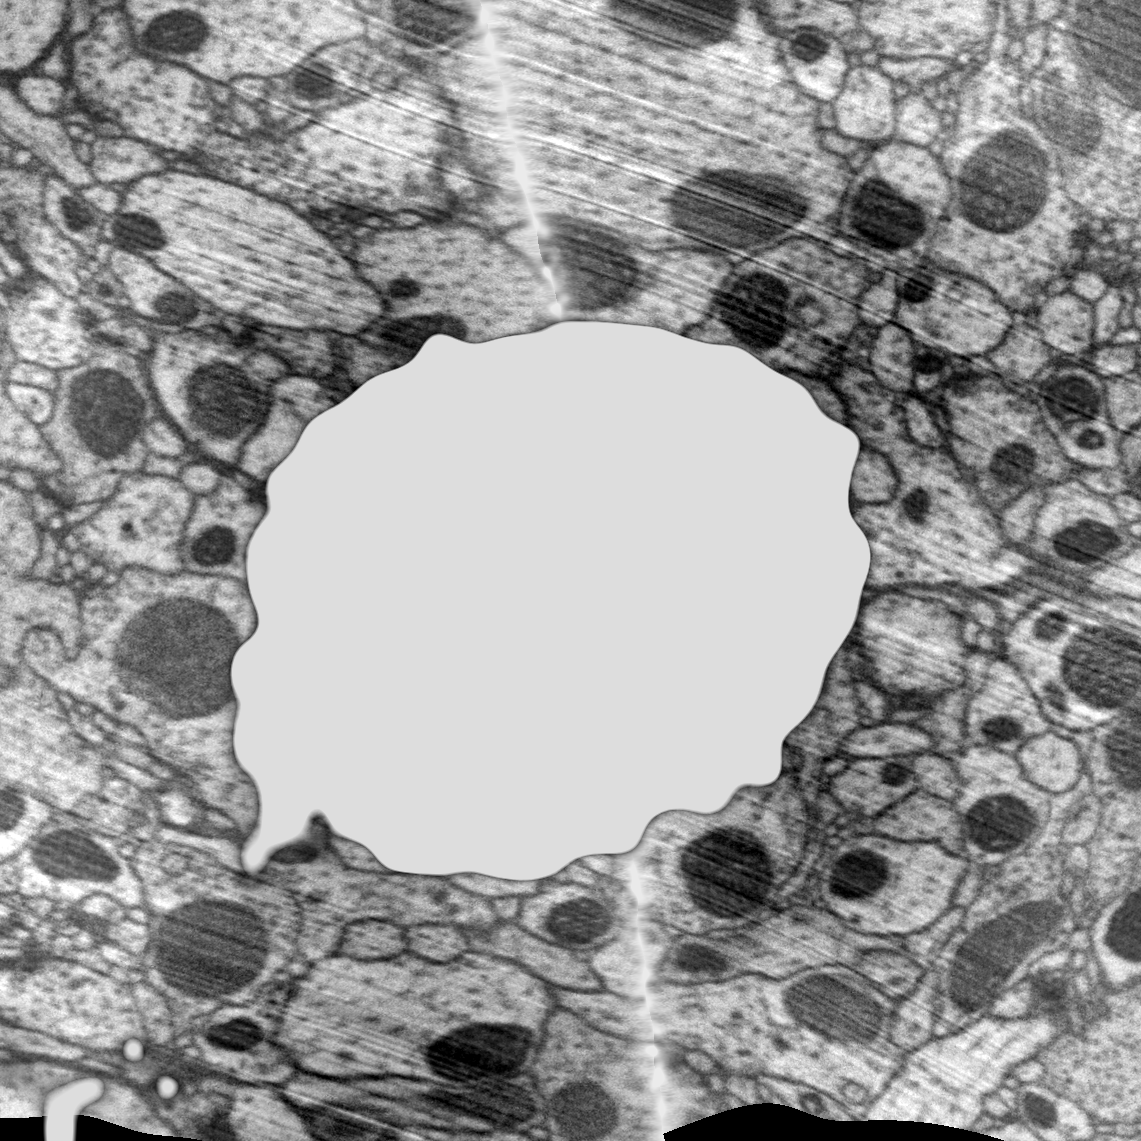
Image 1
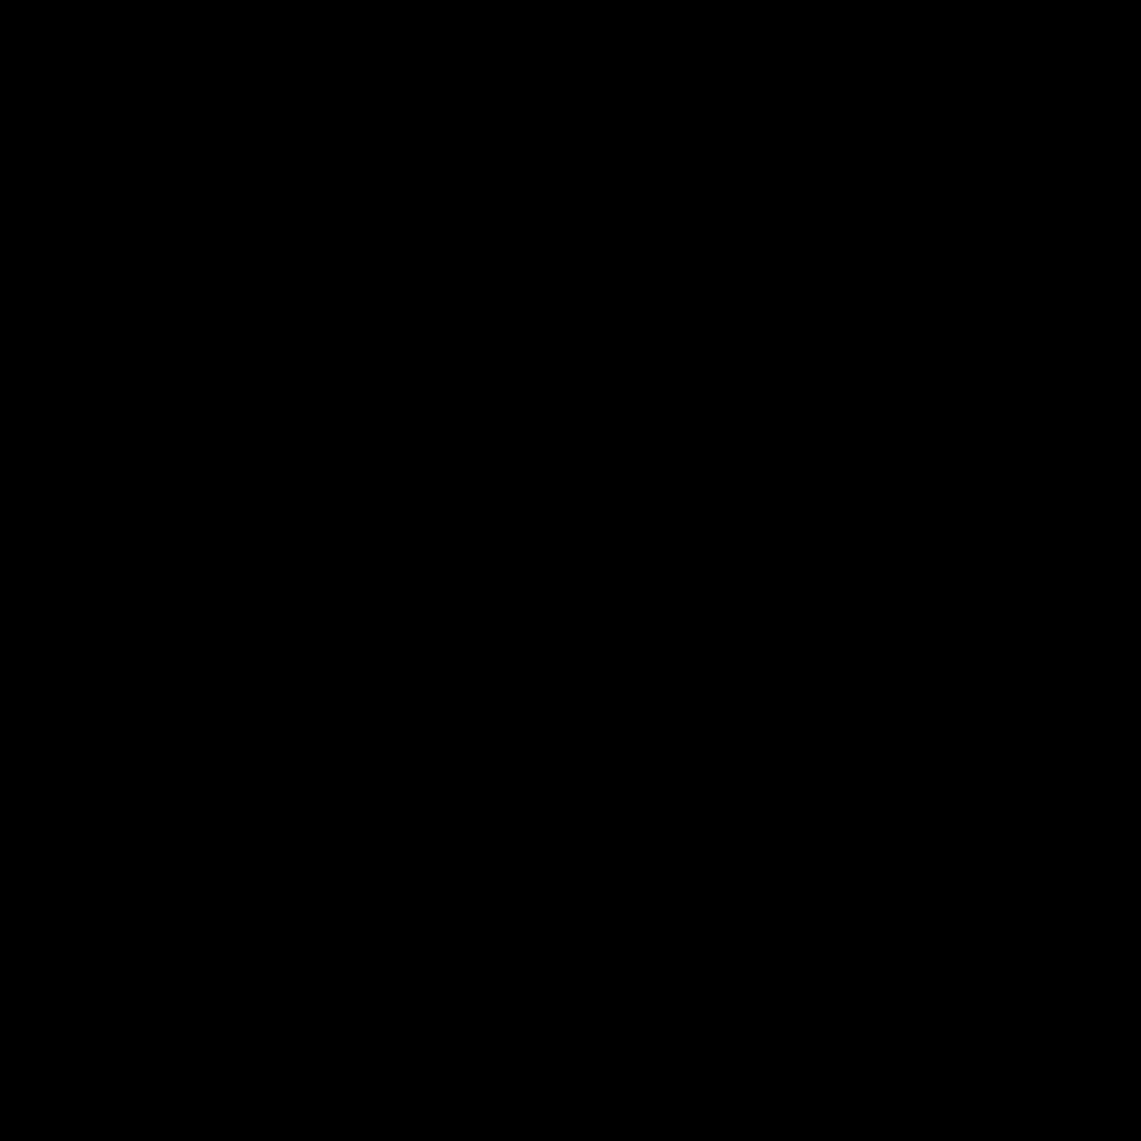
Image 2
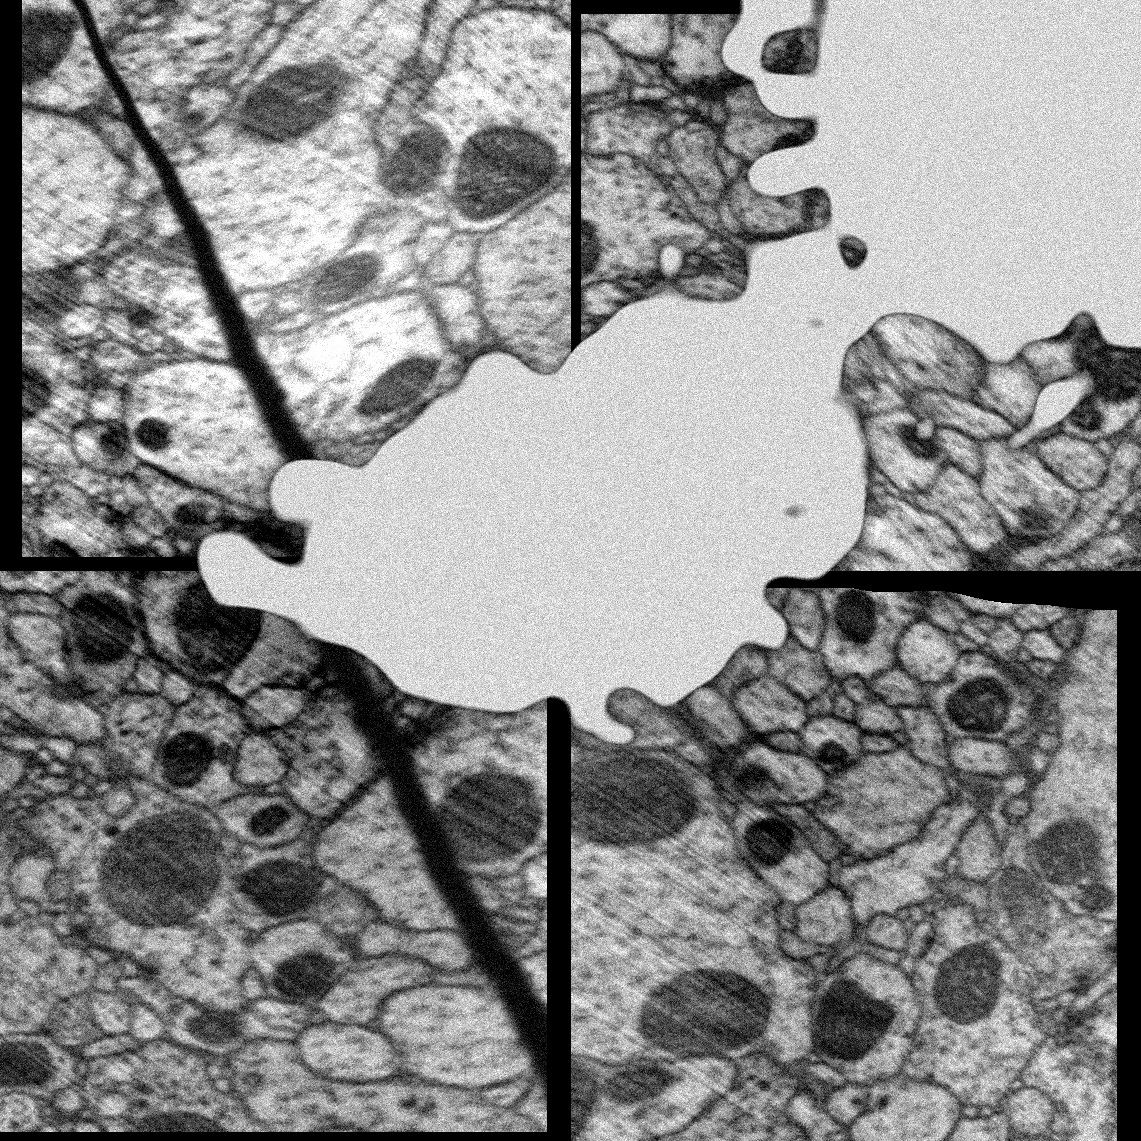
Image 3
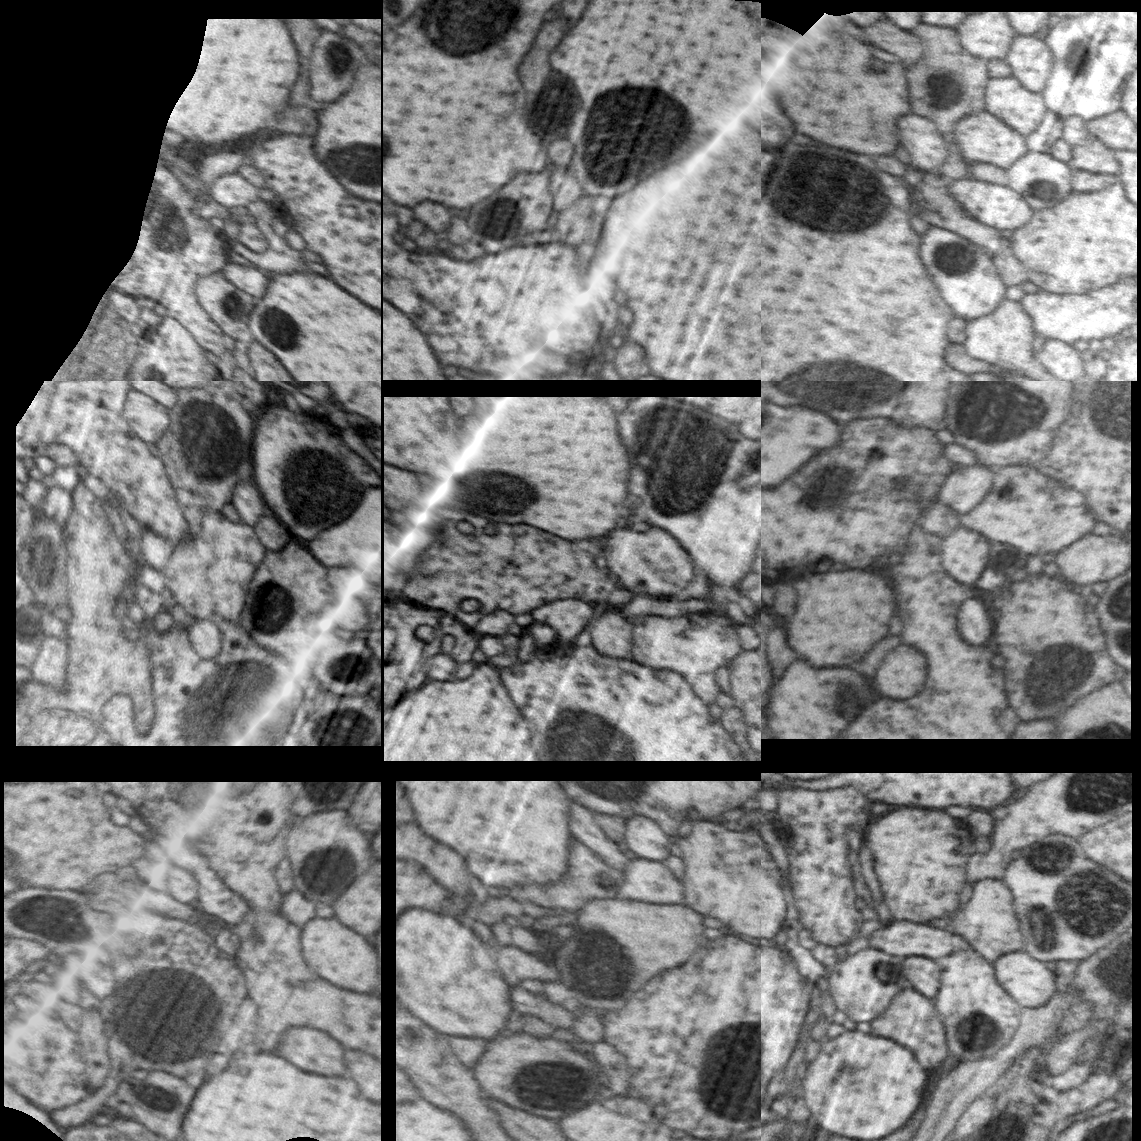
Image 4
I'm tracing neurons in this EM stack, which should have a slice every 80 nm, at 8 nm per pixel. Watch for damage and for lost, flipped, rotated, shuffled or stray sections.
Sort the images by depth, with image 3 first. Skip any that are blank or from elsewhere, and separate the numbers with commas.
3, 4, 1

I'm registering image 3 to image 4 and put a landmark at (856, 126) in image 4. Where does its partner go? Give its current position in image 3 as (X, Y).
(646, 718)

